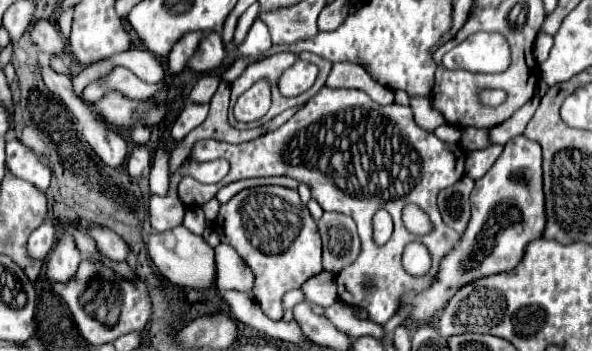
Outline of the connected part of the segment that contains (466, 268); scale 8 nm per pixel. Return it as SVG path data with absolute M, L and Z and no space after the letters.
M523 134L511 138L505 144L501 158L475 184L477 186L473 188L471 218L465 232L461 234L461 240L441 258L439 272L435 274L429 288L425 288L423 292L405 292L401 296L397 312L409 306L411 310L407 312L407 320L411 322L429 324L445 310L445 302L449 302L459 288L479 278L513 270L513 266L523 260L527 244L543 238L547 218L541 172L541 146L535 140L529 140Z

